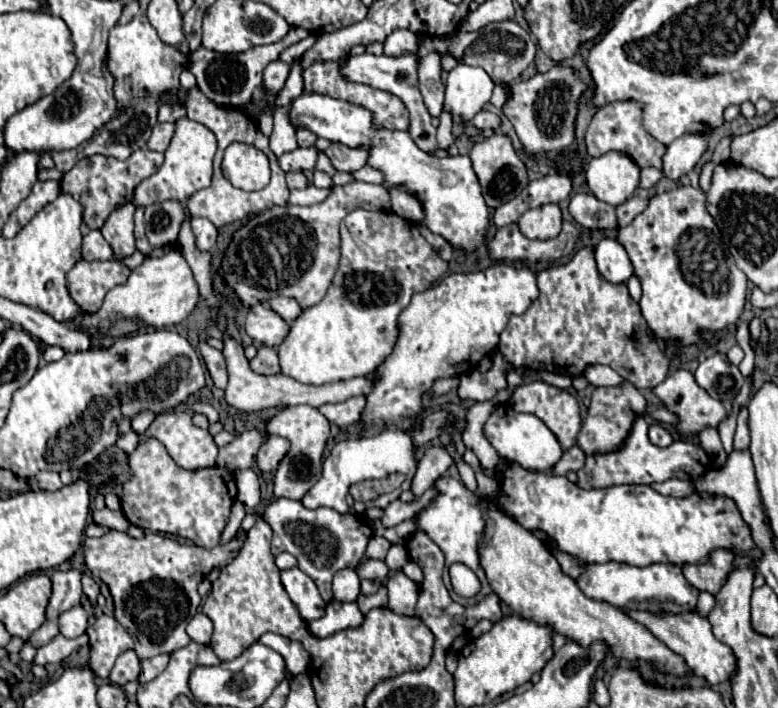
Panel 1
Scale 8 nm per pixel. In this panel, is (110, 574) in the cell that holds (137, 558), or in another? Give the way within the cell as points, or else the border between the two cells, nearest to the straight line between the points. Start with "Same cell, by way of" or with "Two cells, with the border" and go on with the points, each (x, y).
Same cell, by way of (122, 566)

